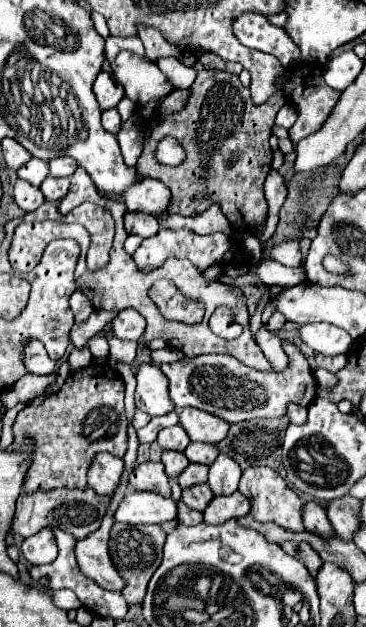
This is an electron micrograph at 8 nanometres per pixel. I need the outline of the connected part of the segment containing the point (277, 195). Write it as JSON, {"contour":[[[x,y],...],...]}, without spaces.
{"contour":[[[271,169],[265,179],[265,199],[269,203],[269,217],[267,217],[267,223],[263,225],[261,233],[257,235],[263,243],[275,233],[275,227],[279,221],[279,209],[281,209],[285,197],[287,197],[287,187],[283,183],[283,177],[275,169]]]}

